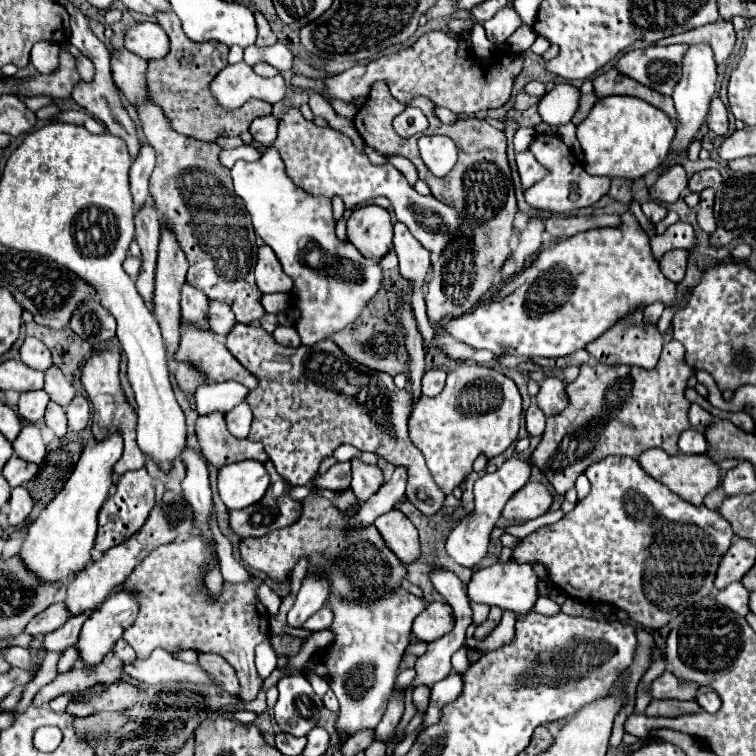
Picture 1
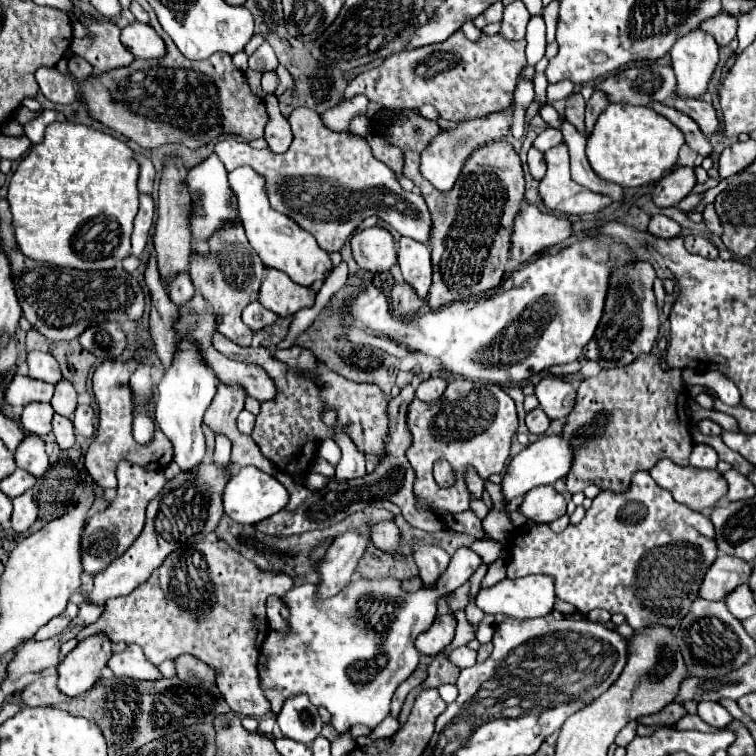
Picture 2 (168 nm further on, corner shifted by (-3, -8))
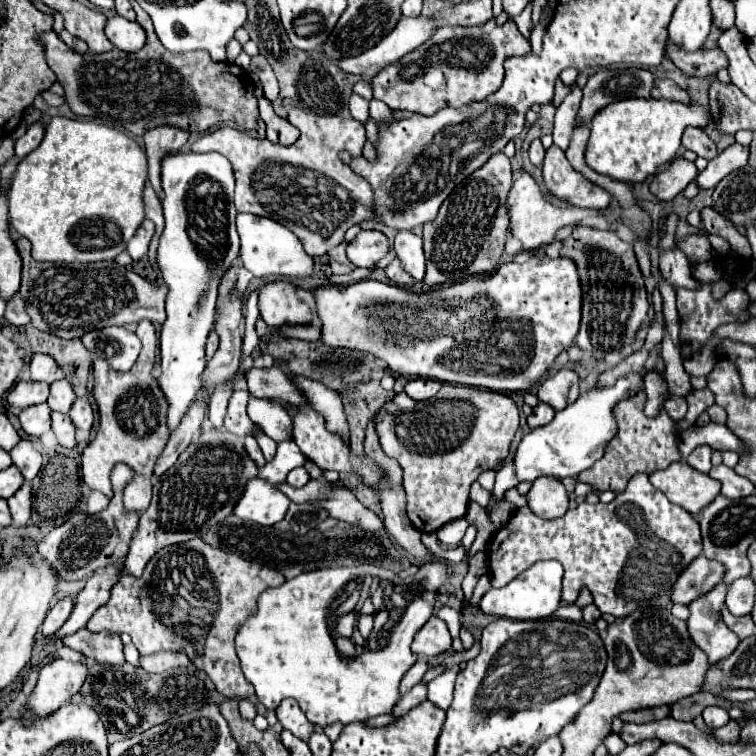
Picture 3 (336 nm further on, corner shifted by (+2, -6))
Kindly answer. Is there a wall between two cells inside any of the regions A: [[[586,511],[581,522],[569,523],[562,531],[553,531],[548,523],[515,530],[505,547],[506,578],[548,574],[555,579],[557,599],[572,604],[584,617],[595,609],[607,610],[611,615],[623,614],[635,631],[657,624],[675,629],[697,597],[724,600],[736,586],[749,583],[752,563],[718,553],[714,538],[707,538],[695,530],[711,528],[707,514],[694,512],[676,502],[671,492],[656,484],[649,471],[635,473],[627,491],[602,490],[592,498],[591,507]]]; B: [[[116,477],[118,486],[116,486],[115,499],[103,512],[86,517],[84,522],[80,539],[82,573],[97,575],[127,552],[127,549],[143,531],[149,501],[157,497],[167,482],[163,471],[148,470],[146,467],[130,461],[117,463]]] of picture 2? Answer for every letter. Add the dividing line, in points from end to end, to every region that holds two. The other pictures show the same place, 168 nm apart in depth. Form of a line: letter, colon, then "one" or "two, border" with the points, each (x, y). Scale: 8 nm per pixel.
A: two, border (718, 553), (698, 585), (698, 596)
B: one

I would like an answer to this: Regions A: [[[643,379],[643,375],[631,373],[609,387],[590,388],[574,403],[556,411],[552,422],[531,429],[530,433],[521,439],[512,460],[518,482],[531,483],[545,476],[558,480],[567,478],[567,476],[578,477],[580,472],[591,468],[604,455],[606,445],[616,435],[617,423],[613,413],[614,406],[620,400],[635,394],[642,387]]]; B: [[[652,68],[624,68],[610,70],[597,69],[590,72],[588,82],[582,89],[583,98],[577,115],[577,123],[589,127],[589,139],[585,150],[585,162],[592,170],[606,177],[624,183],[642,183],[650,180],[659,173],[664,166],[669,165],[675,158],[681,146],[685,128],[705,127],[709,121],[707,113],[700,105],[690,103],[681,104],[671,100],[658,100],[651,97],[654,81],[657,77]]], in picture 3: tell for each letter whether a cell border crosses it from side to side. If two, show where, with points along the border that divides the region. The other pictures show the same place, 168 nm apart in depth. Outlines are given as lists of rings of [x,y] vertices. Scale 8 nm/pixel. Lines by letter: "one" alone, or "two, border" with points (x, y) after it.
A: one
B: two, border (650, 97), (629, 97), (608, 103), (591, 118), (589, 126)

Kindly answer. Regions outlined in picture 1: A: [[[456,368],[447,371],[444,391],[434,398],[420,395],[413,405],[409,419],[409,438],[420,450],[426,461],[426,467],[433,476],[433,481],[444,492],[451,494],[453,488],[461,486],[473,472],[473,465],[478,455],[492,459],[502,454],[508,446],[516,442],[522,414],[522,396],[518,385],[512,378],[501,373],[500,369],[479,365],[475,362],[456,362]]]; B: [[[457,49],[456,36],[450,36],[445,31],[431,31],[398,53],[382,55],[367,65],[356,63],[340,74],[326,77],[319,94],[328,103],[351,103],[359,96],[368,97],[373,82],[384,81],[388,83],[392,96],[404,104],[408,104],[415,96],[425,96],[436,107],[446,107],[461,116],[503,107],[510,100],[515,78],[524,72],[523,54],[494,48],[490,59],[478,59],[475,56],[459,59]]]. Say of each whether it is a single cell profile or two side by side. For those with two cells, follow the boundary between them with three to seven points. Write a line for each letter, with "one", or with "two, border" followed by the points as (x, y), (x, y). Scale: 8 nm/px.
A: one
B: one

